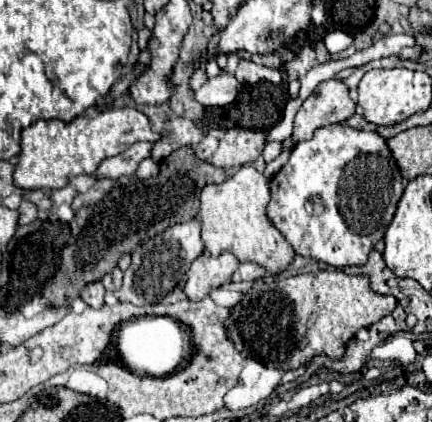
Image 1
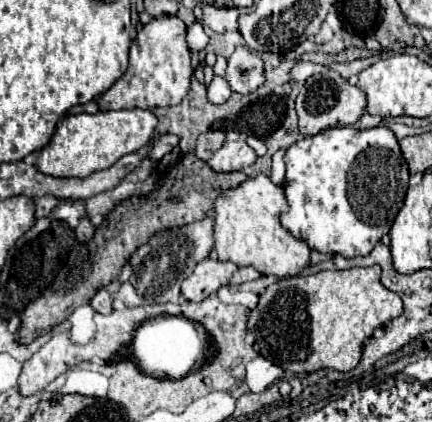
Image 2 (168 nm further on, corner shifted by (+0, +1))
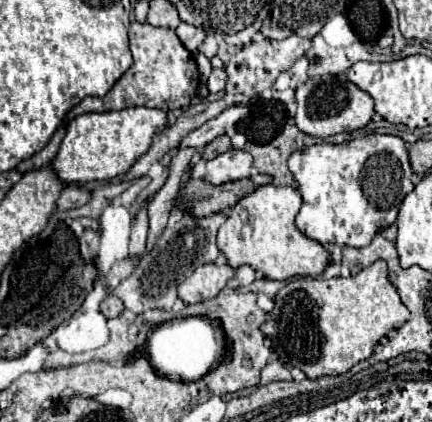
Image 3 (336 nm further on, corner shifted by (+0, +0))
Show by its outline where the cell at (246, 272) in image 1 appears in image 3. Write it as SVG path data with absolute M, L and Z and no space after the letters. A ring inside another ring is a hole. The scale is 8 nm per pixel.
M243 265L243 267L239 267L237 271L235 271L235 277L227 283L227 287L231 287L231 289L237 289L237 287L243 287L243 285L251 285L253 281L255 281L255 271L249 267L249 265Z

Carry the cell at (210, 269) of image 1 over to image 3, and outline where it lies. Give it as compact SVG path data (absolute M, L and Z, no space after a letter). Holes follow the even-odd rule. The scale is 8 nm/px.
M215 263L201 265L195 269L191 277L187 277L179 285L179 297L189 305L207 301L215 297L233 275L235 271L229 265L215 265Z

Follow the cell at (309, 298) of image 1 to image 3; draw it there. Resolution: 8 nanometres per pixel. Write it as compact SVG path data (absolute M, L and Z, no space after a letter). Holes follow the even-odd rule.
M383 259L351 277L295 279L273 301L275 307L267 313L261 331L279 355L279 361L289 367L299 367L309 379L347 373L353 365L371 357L373 345L379 339L409 319L407 307L387 279L387 263Z

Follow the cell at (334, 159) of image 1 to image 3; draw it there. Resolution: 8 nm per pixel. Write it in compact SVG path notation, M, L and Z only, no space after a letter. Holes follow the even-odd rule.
M369 133L347 143L315 143L291 153L287 163L303 197L303 207L295 217L295 225L303 235L319 241L321 245L335 243L339 247L365 247L379 231L395 223L405 195L413 191L413 171L407 157L407 147L405 141L395 135Z

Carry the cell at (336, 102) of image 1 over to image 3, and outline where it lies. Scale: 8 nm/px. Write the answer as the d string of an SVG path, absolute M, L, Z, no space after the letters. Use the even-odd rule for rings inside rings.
M335 75L329 81L315 77L309 79L305 85L301 85L295 93L297 99L297 113L295 113L295 125L299 131L311 135L311 137L331 137L335 133L343 131L355 131L365 127L371 121L373 111L373 99L369 93L361 91L357 85L353 85L343 75Z

